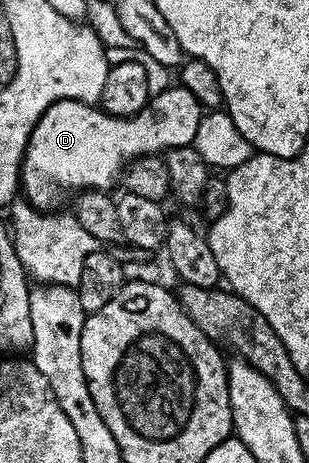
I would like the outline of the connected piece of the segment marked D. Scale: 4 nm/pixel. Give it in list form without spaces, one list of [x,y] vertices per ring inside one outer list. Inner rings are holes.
[[[168,86],[163,92],[154,93],[147,101],[147,107],[132,117],[110,116],[102,107],[87,104],[84,100],[59,100],[51,104],[28,138],[21,173],[21,188],[23,192],[27,191],[25,199],[35,208],[51,210],[66,192],[75,194],[80,190],[111,190],[127,165],[137,157],[166,154],[172,148],[194,145],[204,115],[205,105],[182,86]]]

